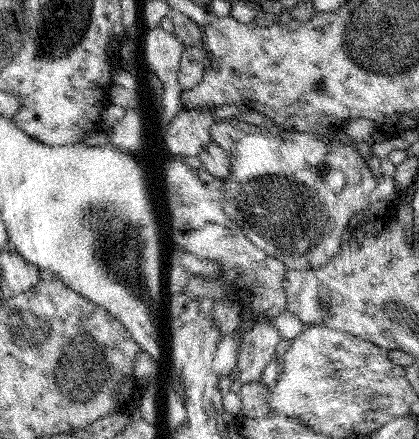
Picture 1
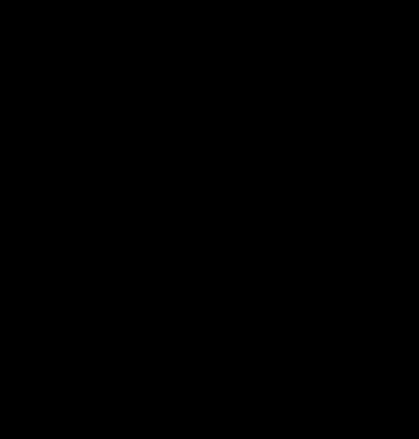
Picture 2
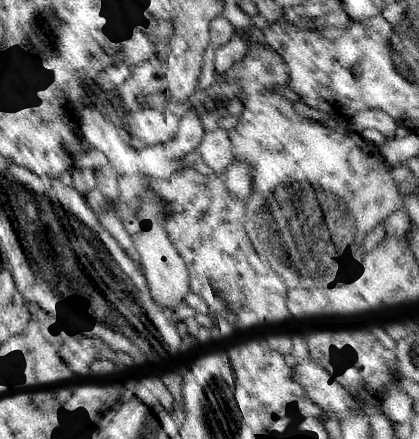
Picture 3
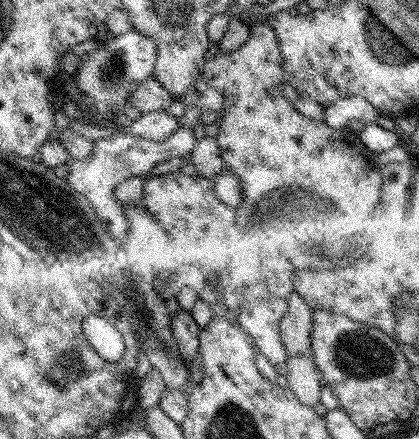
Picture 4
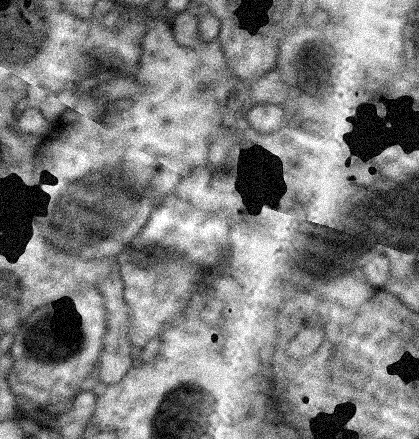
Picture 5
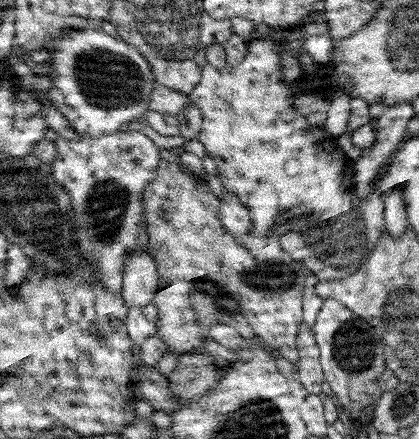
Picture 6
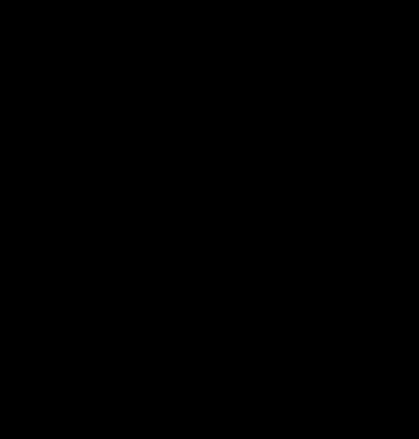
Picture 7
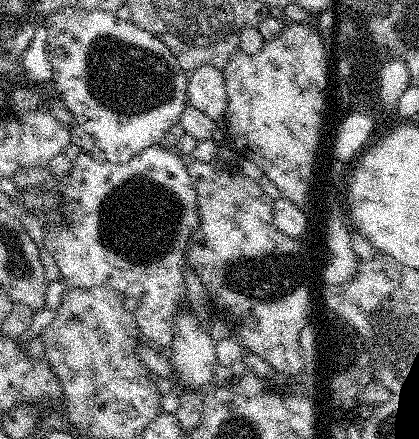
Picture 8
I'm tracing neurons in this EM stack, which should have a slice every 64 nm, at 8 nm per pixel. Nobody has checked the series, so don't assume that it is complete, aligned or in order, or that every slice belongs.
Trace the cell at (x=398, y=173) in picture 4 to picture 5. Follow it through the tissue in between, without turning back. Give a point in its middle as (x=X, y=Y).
(x=16, y=159)

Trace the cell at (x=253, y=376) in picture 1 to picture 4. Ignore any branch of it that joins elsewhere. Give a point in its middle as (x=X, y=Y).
(x=295, y=333)

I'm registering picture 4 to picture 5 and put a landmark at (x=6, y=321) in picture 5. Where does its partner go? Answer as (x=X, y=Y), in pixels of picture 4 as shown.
(x=410, y=338)

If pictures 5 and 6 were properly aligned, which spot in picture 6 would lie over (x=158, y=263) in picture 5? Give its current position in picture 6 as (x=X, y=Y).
(x=271, y=286)

